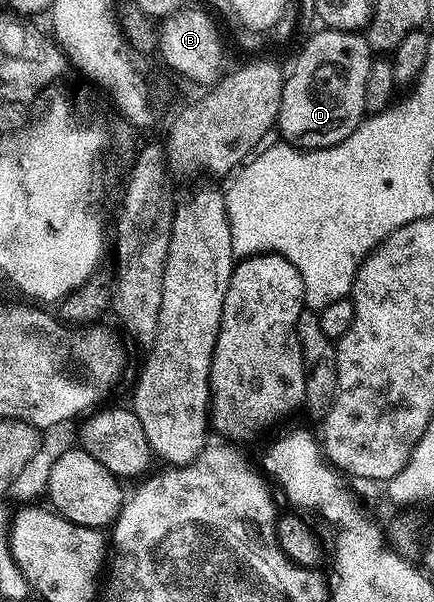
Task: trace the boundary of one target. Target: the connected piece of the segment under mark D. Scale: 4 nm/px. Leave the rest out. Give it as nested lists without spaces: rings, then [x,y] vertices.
[[[319,28],[319,33],[314,33],[306,41],[306,46],[298,53],[298,58],[294,61],[294,70],[285,74],[282,83],[282,102],[280,103],[280,111],[276,122],[277,132],[282,132],[281,140],[285,144],[295,146],[299,149],[327,149],[336,143],[340,143],[348,135],[352,135],[352,131],[356,131],[356,127],[364,119],[366,113],[366,100],[364,99],[364,87],[368,83],[368,71],[372,60],[372,50],[366,42],[365,36],[361,32],[346,32],[344,30],[336,30],[330,28]]]

